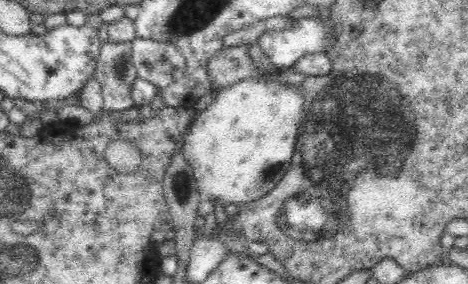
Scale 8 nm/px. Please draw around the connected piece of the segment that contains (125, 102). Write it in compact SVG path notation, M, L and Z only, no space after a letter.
M111 40L101 44L94 77L101 86L103 111L121 112L135 106L131 98L131 84L139 77L132 62L131 46L132 42L113 42Z

